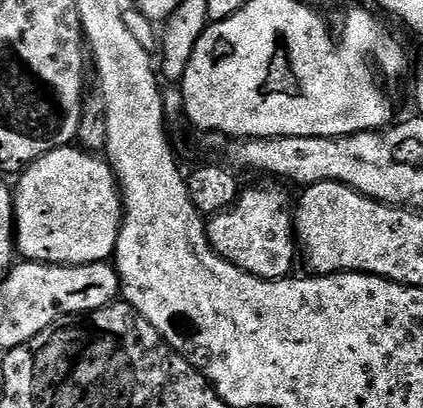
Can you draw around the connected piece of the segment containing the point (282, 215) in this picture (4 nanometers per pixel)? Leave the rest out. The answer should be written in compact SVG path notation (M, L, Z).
M245 186L236 202L225 211L207 220L208 243L220 256L259 279L286 279L293 274L292 266L298 263L298 244L294 222L294 199L280 187Z

